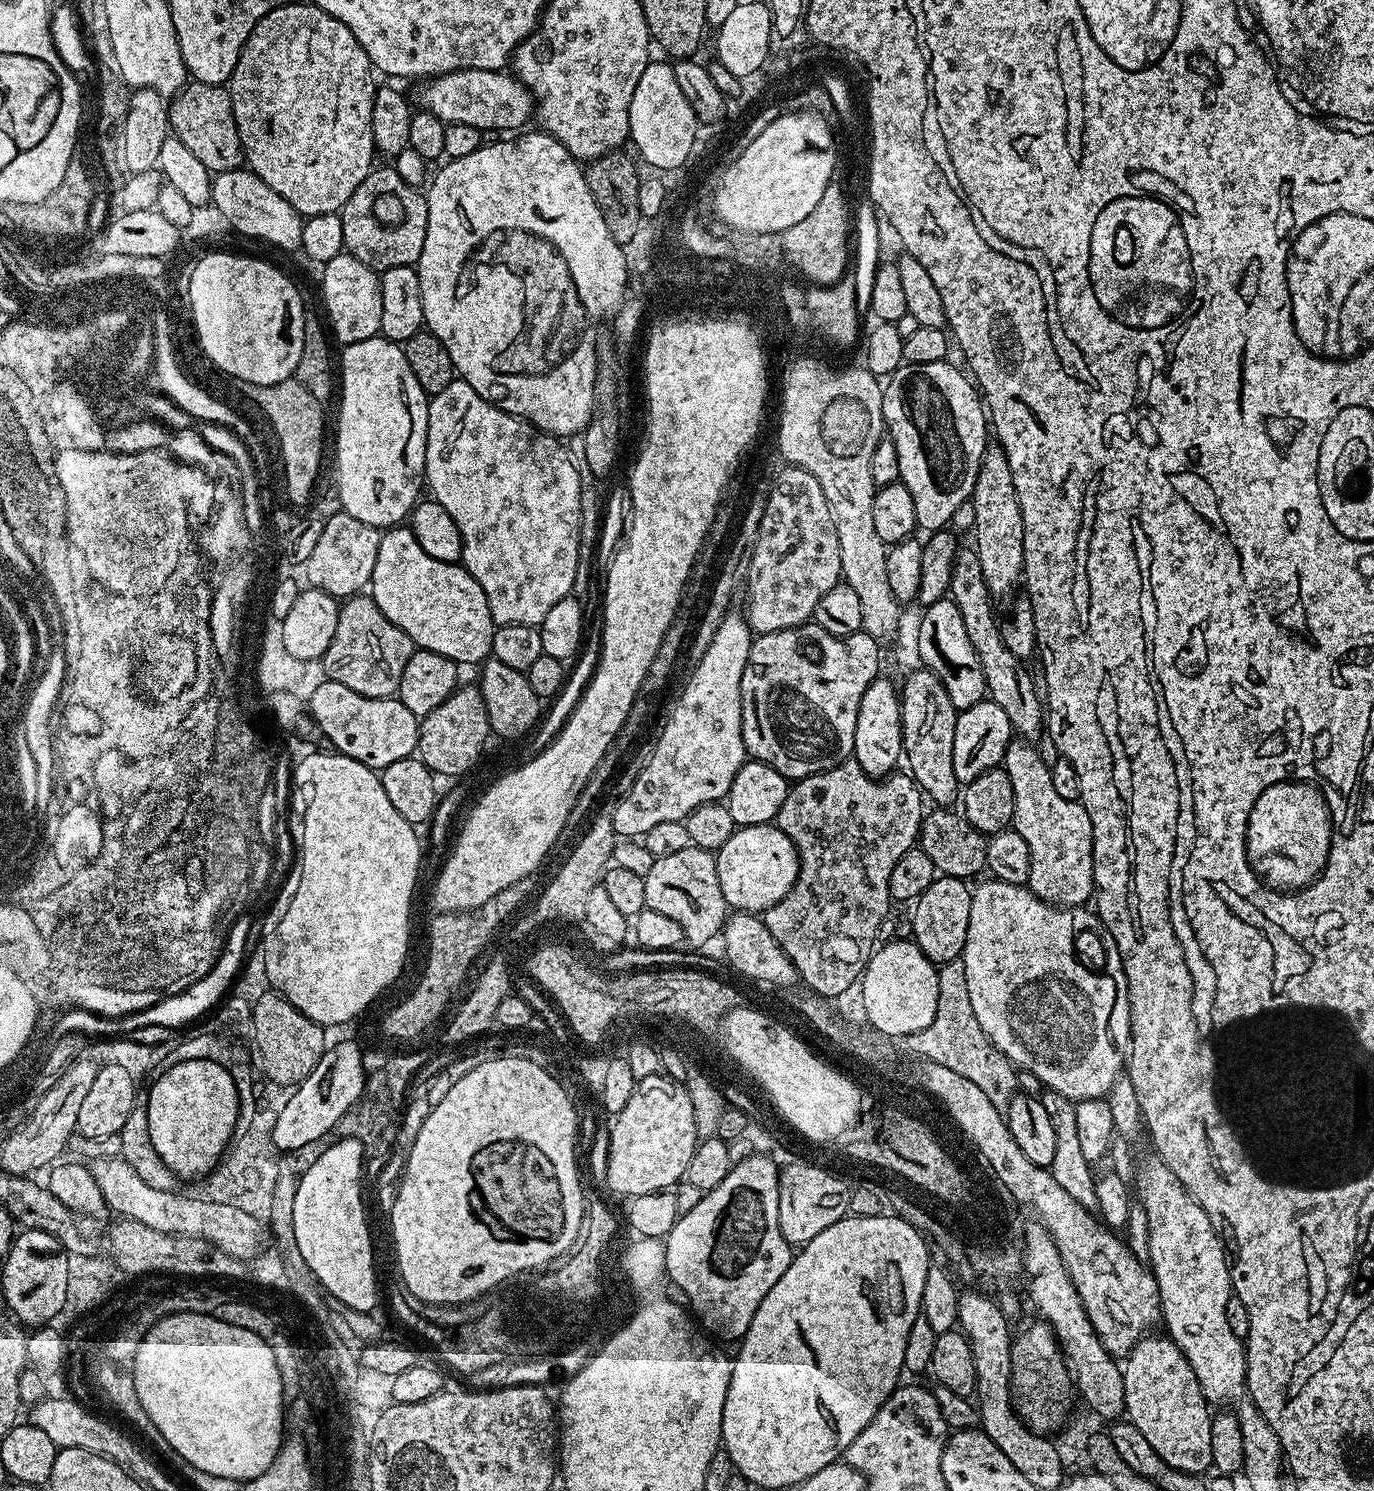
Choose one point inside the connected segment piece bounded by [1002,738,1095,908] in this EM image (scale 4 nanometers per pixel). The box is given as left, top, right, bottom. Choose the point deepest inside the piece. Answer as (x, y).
(1059, 832)

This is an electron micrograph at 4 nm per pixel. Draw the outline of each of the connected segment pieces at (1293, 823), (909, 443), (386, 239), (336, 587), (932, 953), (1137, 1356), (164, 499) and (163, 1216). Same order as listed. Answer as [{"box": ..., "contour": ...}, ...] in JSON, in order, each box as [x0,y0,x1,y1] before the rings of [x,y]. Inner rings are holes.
[{"box":[1248,782,1334,894],"contour":[[[1285,782],[1272,784],[1254,802],[1248,815],[1248,861],[1257,877],[1263,880],[1269,889],[1285,894],[1291,888],[1307,889],[1323,873],[1328,862],[1328,852],[1332,849],[1334,816],[1327,799],[1319,787],[1311,788],[1308,782]]]},{"box":[883,360,990,534],"contour":[[[939,360],[925,364],[903,363],[883,385],[884,423],[887,435],[898,450],[899,483],[910,490],[910,498],[914,498],[916,523],[928,534],[943,529],[951,521],[954,510],[958,510],[962,502],[972,499],[980,463],[990,444],[990,424],[981,393],[969,377],[968,380],[952,362]]]},{"box":[340,167,428,270],"contour":[[[373,167],[350,194],[340,212],[344,247],[358,262],[383,270],[407,264],[419,265],[422,246],[426,242],[428,197],[419,187],[402,182],[395,167]]]},{"box":[306,510,381,598],"contour":[[[336,510],[332,517],[324,520],[322,534],[306,563],[307,583],[337,598],[363,593],[372,582],[381,535],[381,529],[366,522],[358,522],[358,518],[350,518],[350,514],[343,510]]]},{"box":[911,875,972,966],"contour":[[[937,875],[936,881],[914,902],[911,939],[937,966],[959,960],[964,954],[966,926],[970,926],[970,902],[972,888],[953,876]]]},{"box":[1123,1334,1212,1475],"contour":[[[1150,1334],[1133,1347],[1123,1371],[1124,1414],[1168,1466],[1203,1475],[1212,1466],[1212,1412],[1189,1360],[1171,1337]]]},{"box":[56,448,217,598],"contour":[[[62,448],[56,453],[56,473],[58,482],[62,486],[62,494],[66,498],[66,522],[68,523],[68,543],[74,549],[75,555],[84,559],[84,564],[88,567],[88,572],[101,584],[108,588],[109,593],[118,595],[132,595],[143,598],[151,597],[170,578],[174,566],[178,566],[180,557],[185,555],[188,544],[188,504],[196,508],[200,516],[211,517],[214,512],[214,505],[217,503],[217,485],[212,484],[209,474],[203,467],[195,467],[191,464],[178,462],[175,456],[169,455],[167,451],[148,448],[145,452],[129,450],[118,452],[115,450],[101,450],[91,452],[85,448]]]},{"box":[91,1156,266,1262],"contour":[[[105,1156],[91,1161],[91,1173],[94,1174],[94,1182],[102,1191],[105,1207],[110,1211],[116,1212],[115,1215],[142,1222],[143,1225],[150,1226],[151,1229],[158,1230],[160,1233],[170,1233],[178,1236],[198,1237],[201,1240],[210,1241],[216,1248],[223,1253],[229,1254],[236,1260],[245,1262],[253,1261],[260,1253],[266,1236],[266,1227],[261,1217],[257,1213],[251,1212],[248,1208],[240,1208],[231,1205],[204,1202],[195,1195],[180,1194],[179,1191],[162,1191],[145,1184],[130,1165],[119,1156]]]}]

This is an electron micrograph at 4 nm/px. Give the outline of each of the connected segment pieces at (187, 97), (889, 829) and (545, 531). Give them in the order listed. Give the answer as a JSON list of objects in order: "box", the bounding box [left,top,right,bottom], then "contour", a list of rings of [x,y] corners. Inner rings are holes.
[{"box":[168,83,245,172],"contour":[[[185,83],[184,87],[171,97],[168,127],[171,135],[193,152],[208,172],[235,172],[245,167],[242,138],[238,134],[238,122],[234,122],[232,96],[227,87],[219,84]]]},{"box":[762,758,926,998],"contour":[[[849,758],[830,770],[795,781],[788,789],[786,802],[782,802],[782,810],[778,810],[776,815],[774,821],[776,827],[782,829],[786,834],[786,838],[790,838],[790,842],[794,842],[796,853],[800,859],[800,869],[798,870],[798,878],[794,882],[794,886],[790,886],[786,898],[782,898],[774,906],[767,908],[762,913],[762,919],[766,930],[770,930],[774,942],[783,950],[786,958],[790,958],[795,975],[797,977],[800,975],[804,979],[804,988],[819,996],[835,998],[834,996],[840,996],[843,992],[850,991],[851,988],[853,991],[854,985],[863,976],[864,968],[868,964],[868,958],[874,951],[872,939],[879,934],[880,927],[883,926],[884,919],[888,916],[888,904],[893,903],[893,898],[890,894],[890,870],[894,870],[894,865],[898,863],[898,858],[902,858],[902,854],[906,854],[906,850],[917,847],[920,839],[920,824],[924,820],[926,811],[924,802],[926,803],[926,800],[911,775],[900,775],[889,774],[883,778],[868,776],[866,770],[862,770],[862,766],[855,758]]]},{"box":[424,378,580,626],"contour":[[[453,378],[450,386],[442,390],[428,401],[428,433],[426,434],[426,462],[424,478],[431,499],[437,500],[454,518],[454,526],[458,526],[458,534],[462,534],[462,566],[482,586],[486,594],[486,602],[490,606],[493,625],[531,624],[538,626],[546,614],[550,614],[550,606],[554,602],[562,602],[567,596],[573,595],[572,587],[576,584],[576,571],[580,568],[580,472],[572,461],[572,456],[563,448],[561,441],[555,436],[528,423],[511,416],[501,408],[495,408],[489,400],[482,398],[465,380]]]}]

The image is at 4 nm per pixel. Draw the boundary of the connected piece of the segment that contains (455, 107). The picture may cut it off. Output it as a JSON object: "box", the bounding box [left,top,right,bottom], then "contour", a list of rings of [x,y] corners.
{"box":[419,68,534,130],"contour":[[[467,68],[450,74],[442,74],[429,79],[425,84],[428,85],[420,92],[419,107],[438,118],[442,118],[445,124],[463,122],[466,126],[474,126],[481,130],[487,130],[487,128],[516,128],[512,130],[520,130],[525,127],[523,124],[527,120],[531,121],[534,116],[532,93],[528,91],[528,87],[520,79],[504,70],[491,72],[490,70]]]}

